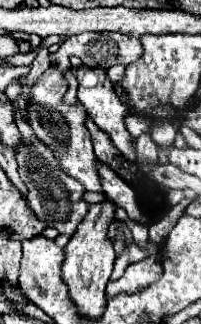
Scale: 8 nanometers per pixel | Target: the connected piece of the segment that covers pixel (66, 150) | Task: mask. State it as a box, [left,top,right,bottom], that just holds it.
[26,69,100,193]

